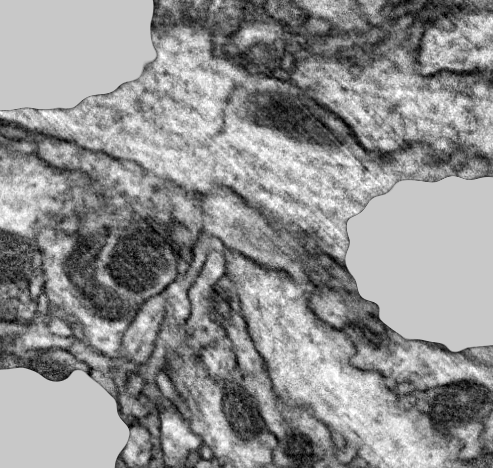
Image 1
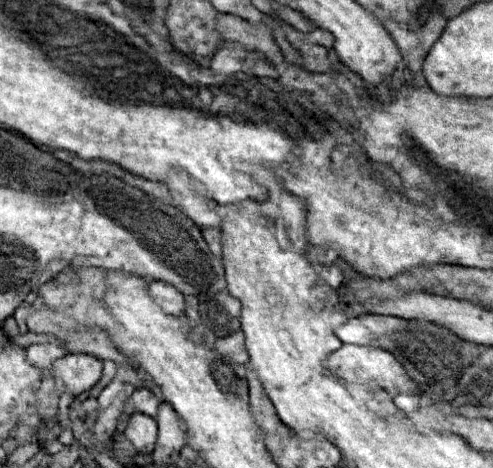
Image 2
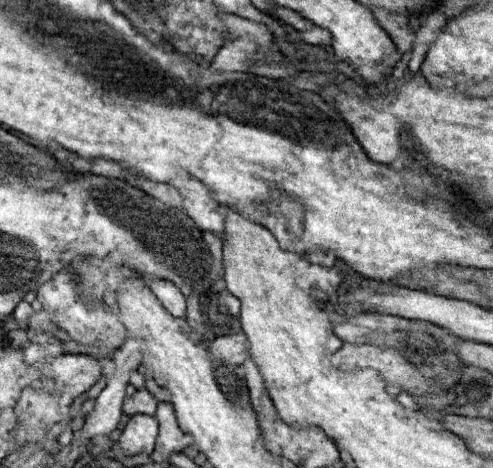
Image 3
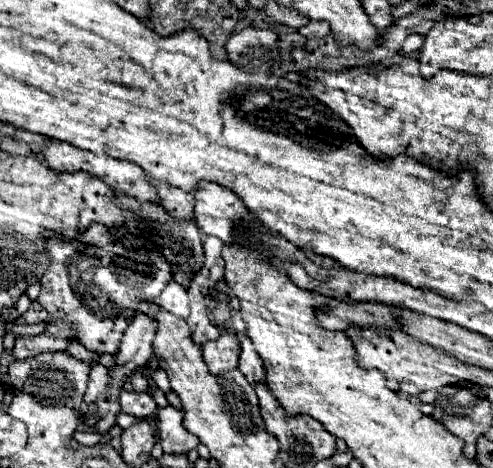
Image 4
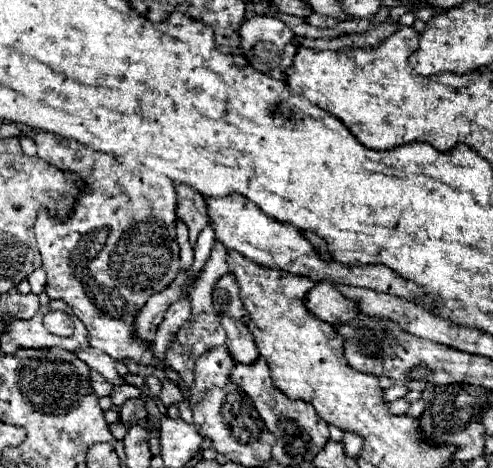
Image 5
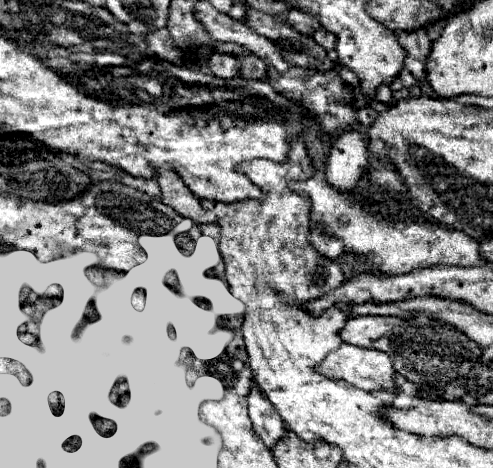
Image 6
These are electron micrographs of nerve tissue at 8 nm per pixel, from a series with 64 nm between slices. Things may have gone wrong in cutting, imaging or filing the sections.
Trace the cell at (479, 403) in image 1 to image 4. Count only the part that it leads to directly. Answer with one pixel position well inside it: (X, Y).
(469, 408)

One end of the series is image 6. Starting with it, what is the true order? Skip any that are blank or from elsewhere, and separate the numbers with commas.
6, 2, 3, 4, 1, 5

